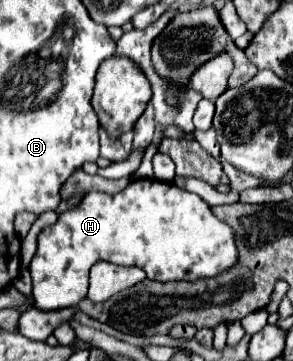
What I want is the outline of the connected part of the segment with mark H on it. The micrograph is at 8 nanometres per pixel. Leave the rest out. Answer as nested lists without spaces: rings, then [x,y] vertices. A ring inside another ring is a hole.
[[[142,178],[142,180],[132,180],[122,192],[118,194],[104,194],[104,192],[90,192],[86,194],[80,204],[64,214],[58,216],[58,222],[50,228],[44,228],[38,236],[38,250],[30,262],[30,274],[32,274],[32,298],[34,298],[34,304],[36,308],[40,310],[62,310],[62,308],[70,308],[70,306],[78,306],[78,302],[85,298],[89,286],[89,272],[94,262],[98,260],[105,260],[112,264],[121,266],[138,266],[142,268],[150,280],[158,280],[158,282],[170,282],[170,280],[196,280],[196,278],[210,278],[210,276],[216,276],[224,270],[228,270],[230,266],[236,264],[238,260],[238,250],[236,250],[236,244],[234,244],[234,234],[232,234],[232,228],[224,222],[220,222],[212,212],[210,212],[210,206],[194,192],[188,192],[184,188],[178,188],[174,186],[172,182],[160,182],[160,180],[150,180],[150,178]]]

